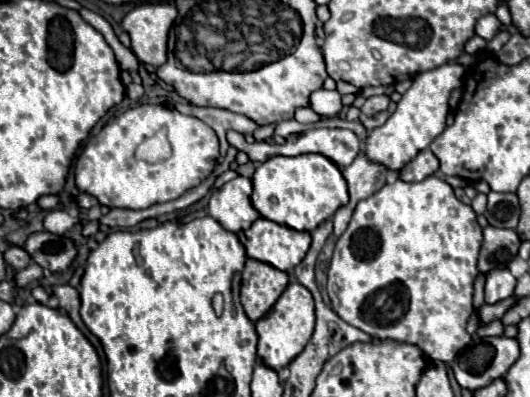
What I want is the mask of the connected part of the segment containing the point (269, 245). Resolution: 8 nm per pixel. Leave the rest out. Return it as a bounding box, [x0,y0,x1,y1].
[238,219,310,273]

